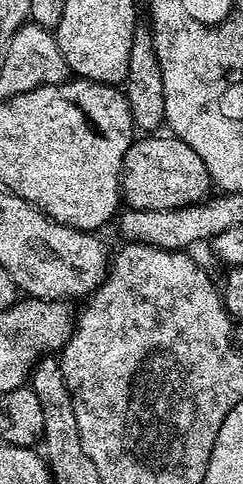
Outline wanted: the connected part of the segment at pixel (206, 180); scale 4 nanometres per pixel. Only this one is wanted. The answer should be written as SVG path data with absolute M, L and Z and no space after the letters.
M154 133L149 137L135 138L134 142L130 144L128 153L124 153L124 161L122 162L122 199L127 208L136 211L176 209L177 207L187 207L190 203L203 202L211 194L210 174L204 165L204 161L200 161L200 153L196 153L196 149L192 149L192 145L180 141L173 134L162 134Z

